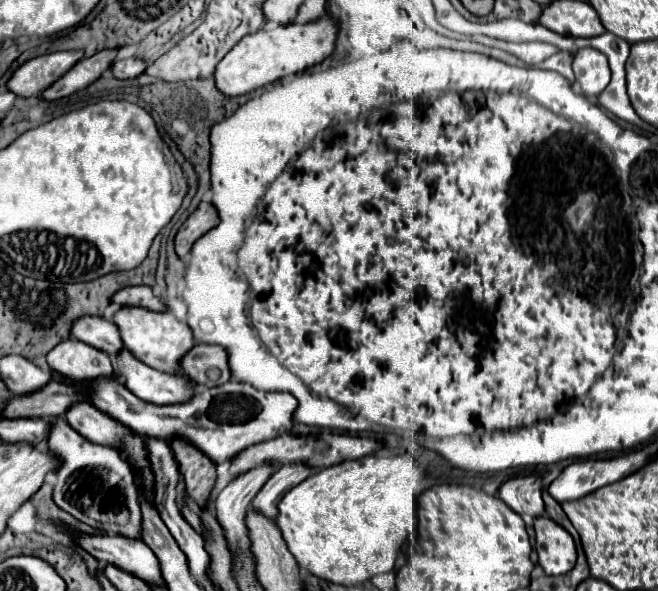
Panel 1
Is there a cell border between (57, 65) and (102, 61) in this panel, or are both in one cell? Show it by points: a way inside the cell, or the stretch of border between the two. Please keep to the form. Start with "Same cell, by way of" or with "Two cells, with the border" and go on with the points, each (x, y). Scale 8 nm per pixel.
Two cells, with the border (41, 96), (41, 93), (48, 86), (55, 84), (56, 80), (60, 79), (60, 76), (68, 73), (85, 57)

